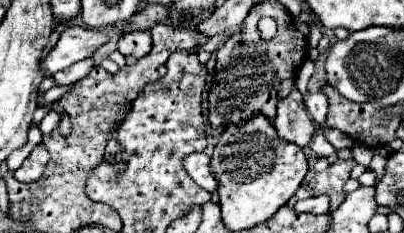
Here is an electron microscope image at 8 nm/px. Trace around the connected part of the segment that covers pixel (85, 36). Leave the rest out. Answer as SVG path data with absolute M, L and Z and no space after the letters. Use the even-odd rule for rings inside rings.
M119 24L113 26L113 30L105 30L105 32L97 32L97 30L87 30L87 28L79 28L79 26L71 26L67 28L57 46L49 52L49 56L43 60L41 68L47 70L49 74L55 74L59 70L69 68L71 64L91 58L95 54L97 48L101 48L103 44L109 42L111 34L115 32L117 36L121 36L119 32Z

